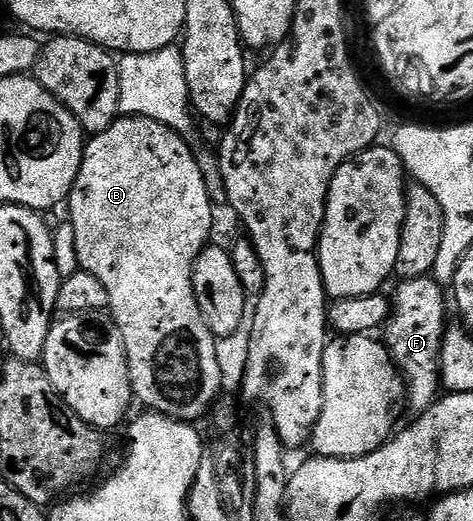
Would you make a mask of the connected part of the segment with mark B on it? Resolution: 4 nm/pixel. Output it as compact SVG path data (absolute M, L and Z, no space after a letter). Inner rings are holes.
M123 115L121 118L115 120L112 126L108 126L108 130L91 135L88 143L85 145L82 153L82 165L78 171L78 177L74 183L74 189L70 192L68 197L68 205L70 204L70 216L68 216L68 223L73 226L74 233L76 234L76 258L78 259L78 266L81 271L87 272L94 278L98 278L103 283L104 289L108 292L108 312L112 317L114 324L120 330L122 341L124 342L124 350L126 351L126 361L128 362L128 370L130 371L130 385L134 391L134 399L140 405L143 404L143 409L151 412L159 412L162 416L167 416L173 420L184 420L187 422L198 422L202 415L209 413L213 409L216 401L219 399L218 391L222 388L222 364L218 361L218 344L219 341L210 333L208 326L204 322L204 314L200 314L200 306L196 302L196 294L194 293L194 263L196 258L207 248L211 243L210 231L214 228L214 212L216 212L215 205L210 202L210 195L206 189L204 182L204 174L198 165L198 156L189 148L187 137L182 136L178 132L173 132L168 126L164 126L160 122L152 122L152 118L144 118L143 116L127 116Z

